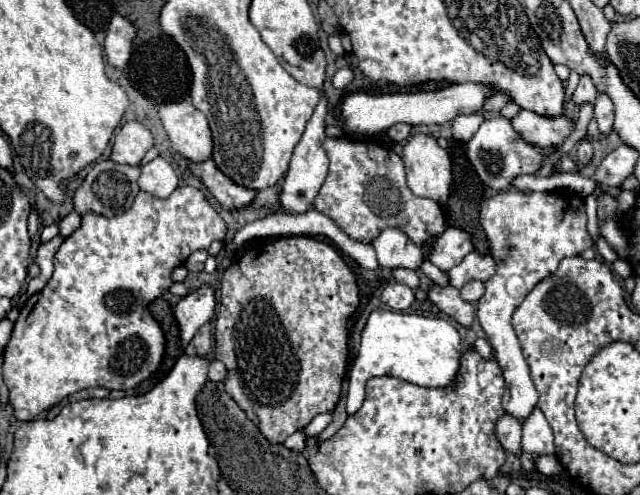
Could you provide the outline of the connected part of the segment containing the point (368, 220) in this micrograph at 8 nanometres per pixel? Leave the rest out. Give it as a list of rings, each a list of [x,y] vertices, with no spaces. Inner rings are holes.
[[[347,137],[327,139],[323,147],[329,157],[329,175],[315,197],[315,209],[331,217],[353,239],[373,243],[383,229],[399,227],[421,247],[447,229],[441,205],[413,195],[405,185],[405,165],[395,151]]]

